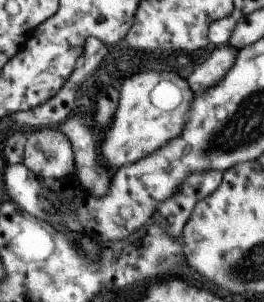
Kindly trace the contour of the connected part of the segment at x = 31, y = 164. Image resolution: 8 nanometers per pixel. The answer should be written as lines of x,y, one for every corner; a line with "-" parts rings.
55,126
27,130
21,163
37,178
44,180
74,172
71,144

